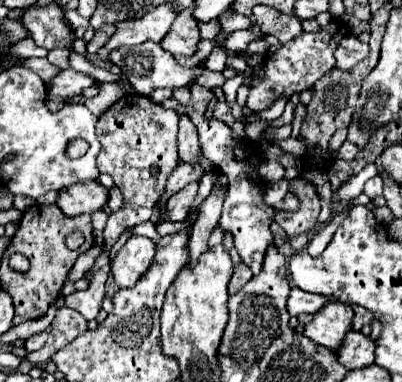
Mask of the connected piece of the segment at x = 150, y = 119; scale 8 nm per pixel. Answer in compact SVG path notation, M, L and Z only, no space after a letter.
M126 94L98 118L96 134L102 144L102 150L96 158L96 166L102 174L110 174L114 178L114 184L124 194L122 210L110 214L108 224L104 228L104 248L112 248L124 228L128 228L130 224L142 224L150 220L152 206L160 200L160 194L164 194L166 180L170 178L172 170L178 166L178 114L176 110L166 110L162 104L152 102L148 96Z

